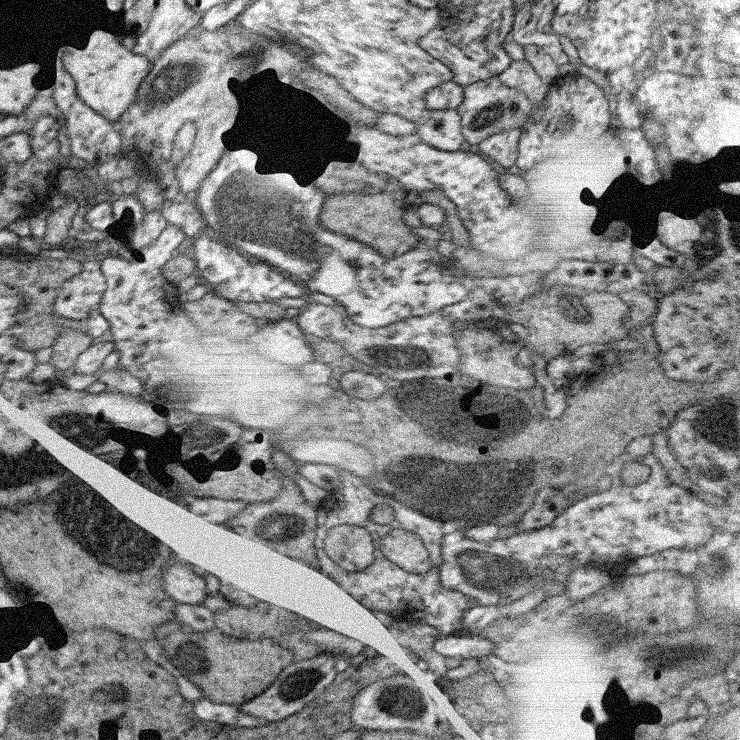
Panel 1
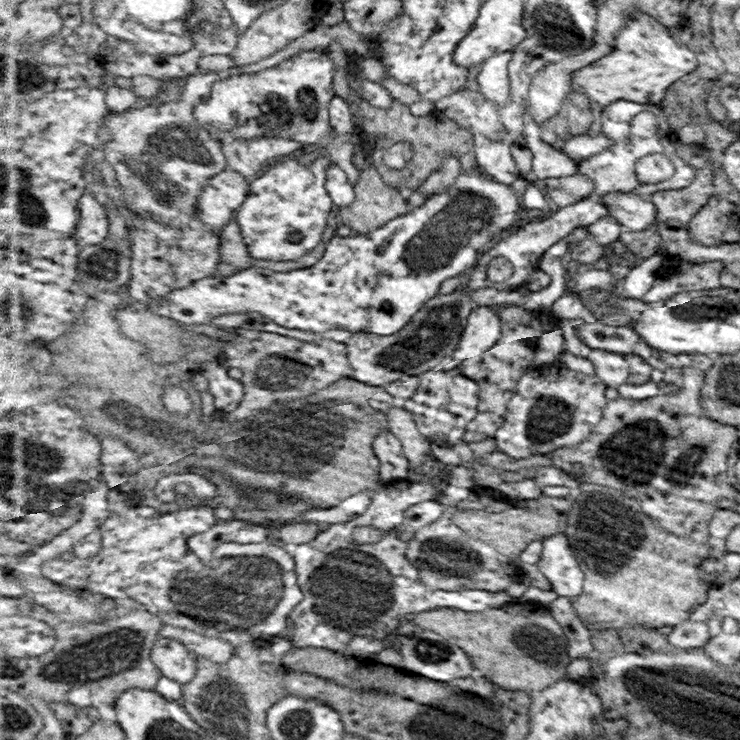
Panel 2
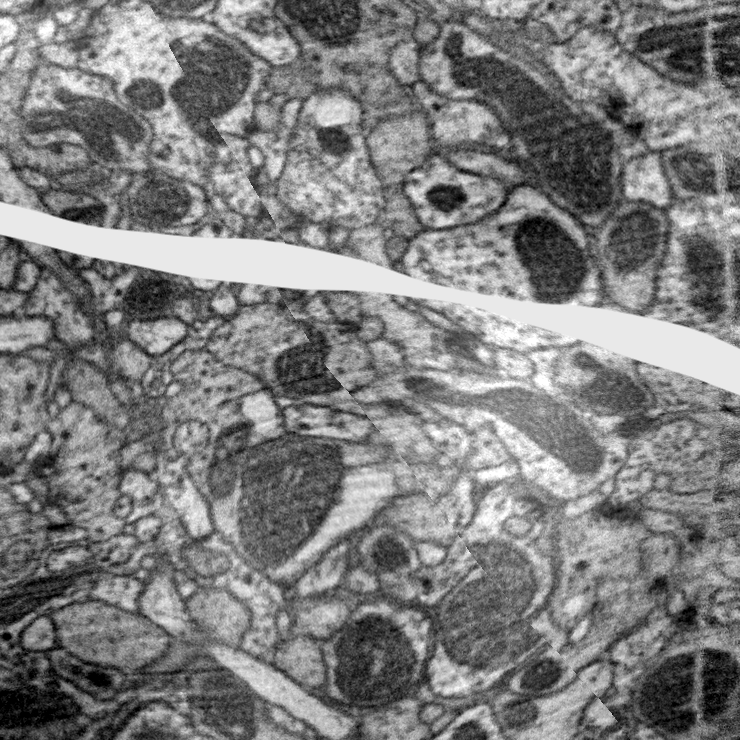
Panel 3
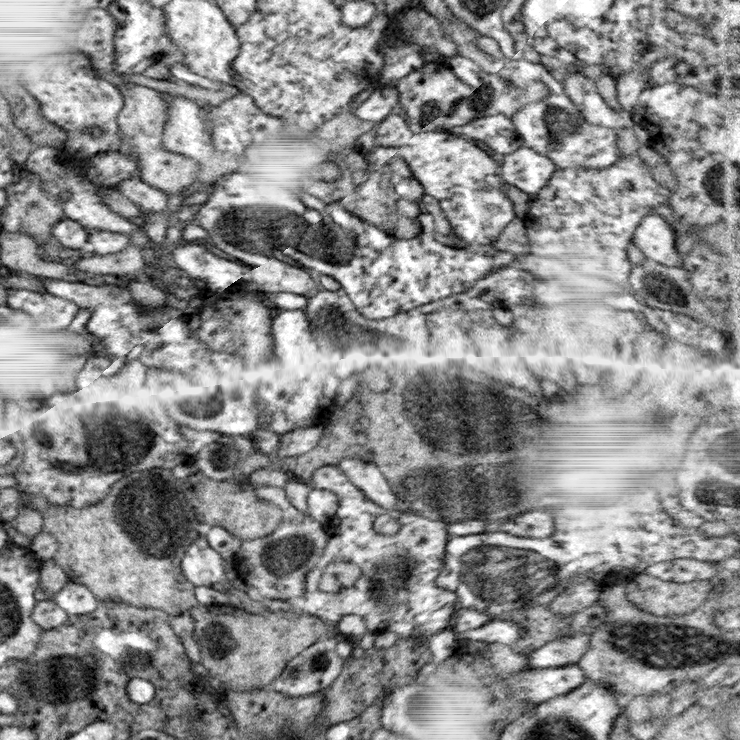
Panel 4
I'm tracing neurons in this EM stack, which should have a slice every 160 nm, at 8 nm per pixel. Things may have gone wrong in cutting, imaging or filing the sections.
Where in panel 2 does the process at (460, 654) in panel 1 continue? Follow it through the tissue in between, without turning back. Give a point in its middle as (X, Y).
(218, 651)

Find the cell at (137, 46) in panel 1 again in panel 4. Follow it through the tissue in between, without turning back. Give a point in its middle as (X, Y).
(142, 48)

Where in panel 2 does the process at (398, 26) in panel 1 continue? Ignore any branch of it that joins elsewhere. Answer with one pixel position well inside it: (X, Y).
(440, 1)

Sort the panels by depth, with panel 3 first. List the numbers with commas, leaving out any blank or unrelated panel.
3, 2, 4, 1

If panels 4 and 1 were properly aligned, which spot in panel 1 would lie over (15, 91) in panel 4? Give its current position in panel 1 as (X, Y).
(64, 72)

